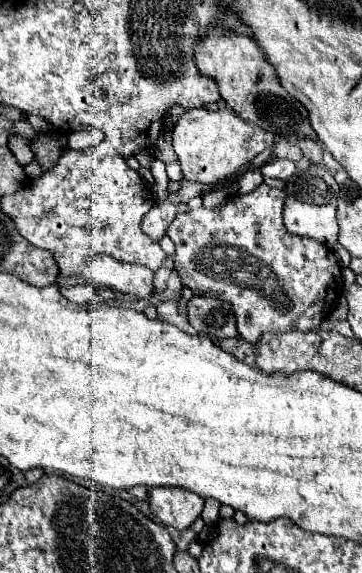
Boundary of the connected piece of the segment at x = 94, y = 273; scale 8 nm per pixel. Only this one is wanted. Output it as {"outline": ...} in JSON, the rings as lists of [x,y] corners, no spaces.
{"outline":[[[108,255],[94,257],[86,267],[82,277],[90,283],[114,287],[122,293],[136,295],[140,299],[150,297],[154,293],[152,277],[154,273],[142,265],[124,265]]]}

